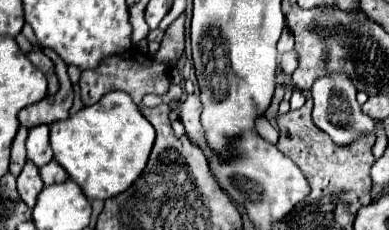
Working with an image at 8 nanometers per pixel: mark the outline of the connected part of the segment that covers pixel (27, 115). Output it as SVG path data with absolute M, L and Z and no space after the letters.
M44 49L44 53L54 61L56 65L56 75L58 75L58 81L60 81L60 89L58 93L54 95L46 95L42 101L34 103L34 105L28 105L24 107L20 113L18 113L18 121L20 125L24 127L36 127L36 125L50 125L54 121L60 121L60 119L66 119L68 117L68 111L72 107L72 83L68 79L68 73L66 73L66 63L60 59L60 55L56 55L56 51L52 49Z

